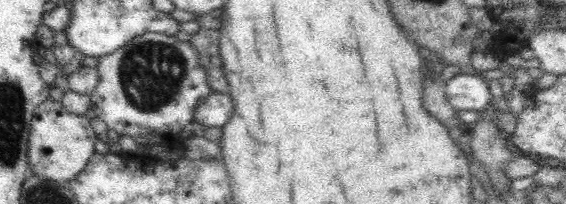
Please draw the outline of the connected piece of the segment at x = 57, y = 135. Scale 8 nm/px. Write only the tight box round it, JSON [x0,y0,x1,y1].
[27,96,99,184]

